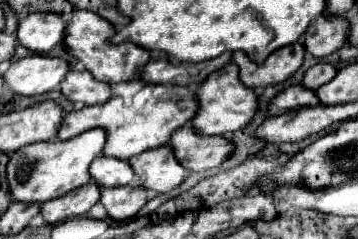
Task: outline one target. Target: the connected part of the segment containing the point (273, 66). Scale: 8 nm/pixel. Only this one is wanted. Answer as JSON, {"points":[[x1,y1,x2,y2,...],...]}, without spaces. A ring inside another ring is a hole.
{"points":[[293,43,291,47,281,47,275,51,275,55,269,55,261,65,251,63,247,53,235,51,233,53,233,63,239,65,241,81,251,87,267,87,267,85,277,85,293,77,293,73,303,65,305,57,305,45,303,43]]}

